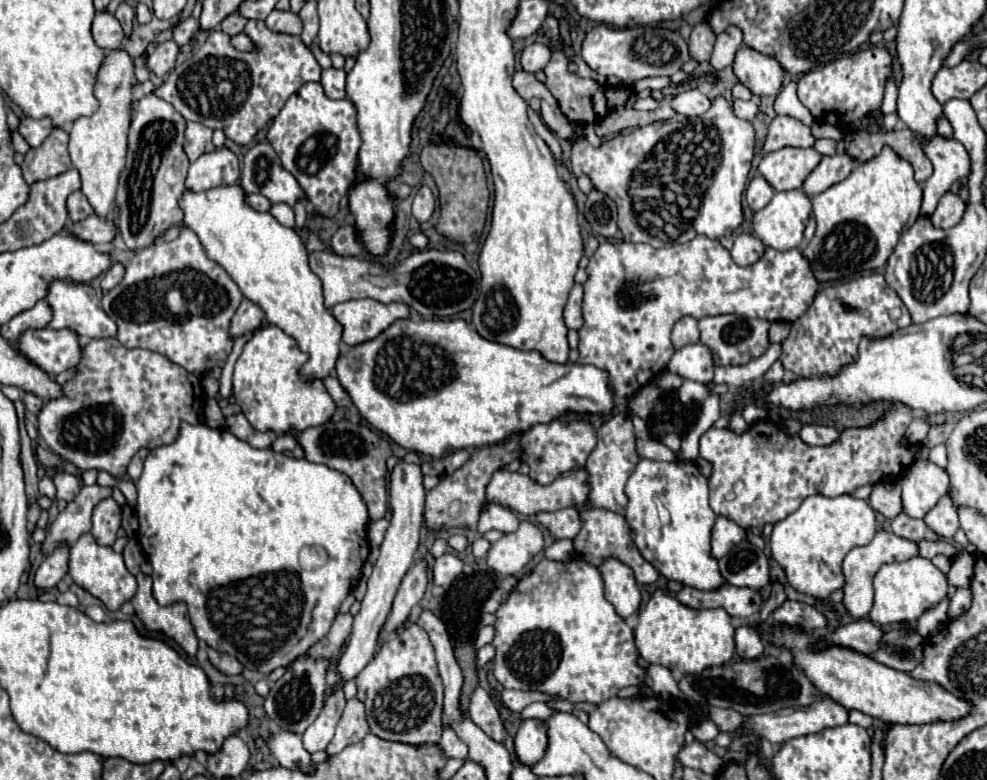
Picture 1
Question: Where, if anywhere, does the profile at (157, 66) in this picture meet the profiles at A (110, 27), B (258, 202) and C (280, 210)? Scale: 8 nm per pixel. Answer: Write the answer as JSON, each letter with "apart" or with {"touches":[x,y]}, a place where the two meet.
{"A":"apart","B":"apart","C":"apart"}

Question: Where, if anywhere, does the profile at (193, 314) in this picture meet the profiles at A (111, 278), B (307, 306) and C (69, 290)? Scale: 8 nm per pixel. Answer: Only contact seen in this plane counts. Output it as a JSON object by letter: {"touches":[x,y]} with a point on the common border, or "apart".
{"A":{"touches":[118,283]},"B":{"touches":[214,260]},"C":{"touches":[108,315]}}

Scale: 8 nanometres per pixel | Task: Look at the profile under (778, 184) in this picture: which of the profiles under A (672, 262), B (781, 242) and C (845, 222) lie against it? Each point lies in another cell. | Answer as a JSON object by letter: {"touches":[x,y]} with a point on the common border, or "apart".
{"A":"apart","B":{"touches":[788,190]},"C":"apart"}

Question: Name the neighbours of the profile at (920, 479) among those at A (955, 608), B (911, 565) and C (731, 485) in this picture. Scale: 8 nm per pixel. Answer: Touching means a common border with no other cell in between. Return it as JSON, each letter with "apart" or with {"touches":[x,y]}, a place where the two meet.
{"A":"apart","B":"apart","C":{"touches":[908,469]}}

